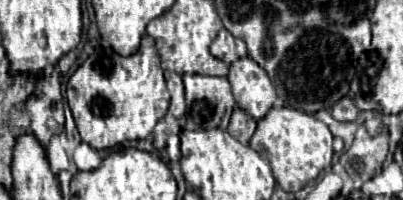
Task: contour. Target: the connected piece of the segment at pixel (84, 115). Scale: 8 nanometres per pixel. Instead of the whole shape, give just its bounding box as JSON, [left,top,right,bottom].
[68,34,170,150]

